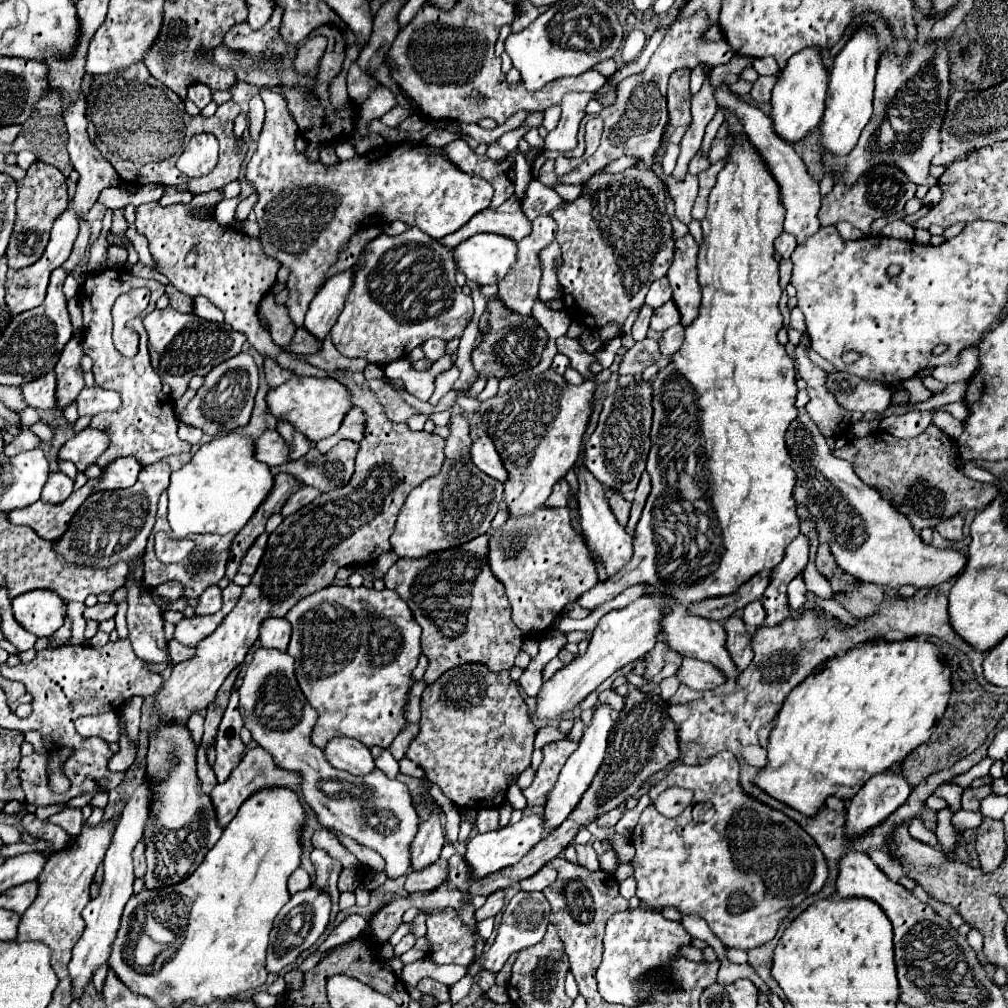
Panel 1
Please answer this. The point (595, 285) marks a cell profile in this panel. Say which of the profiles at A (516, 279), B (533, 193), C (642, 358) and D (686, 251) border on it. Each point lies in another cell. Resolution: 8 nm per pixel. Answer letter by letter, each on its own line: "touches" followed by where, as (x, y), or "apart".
A: touches (556, 225)
B: touches (557, 207)
C: apart
D: touches (672, 258)

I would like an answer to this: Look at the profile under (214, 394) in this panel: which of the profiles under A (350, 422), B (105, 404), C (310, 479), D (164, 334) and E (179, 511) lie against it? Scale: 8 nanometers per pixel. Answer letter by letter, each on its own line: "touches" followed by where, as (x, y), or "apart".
A: apart
B: apart
C: apart
D: touches (220, 363)
E: touches (225, 433)

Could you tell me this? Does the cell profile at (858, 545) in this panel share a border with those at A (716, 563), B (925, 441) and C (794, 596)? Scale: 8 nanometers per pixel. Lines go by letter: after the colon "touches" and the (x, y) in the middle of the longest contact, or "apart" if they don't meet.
A: touches (791, 459)
B: touches (876, 489)
C: apart

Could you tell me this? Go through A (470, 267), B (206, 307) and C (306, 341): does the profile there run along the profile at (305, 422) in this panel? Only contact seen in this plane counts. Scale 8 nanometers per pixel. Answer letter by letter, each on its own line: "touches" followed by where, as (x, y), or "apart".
A: apart
B: apart
C: apart

